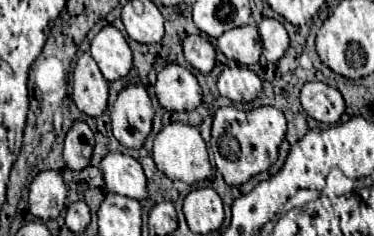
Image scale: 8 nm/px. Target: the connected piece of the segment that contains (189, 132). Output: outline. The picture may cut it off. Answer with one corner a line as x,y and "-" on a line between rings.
169,123
161,129
153,143
153,159
161,173
165,173
171,181
183,181
187,185
205,181
211,175
207,145
197,127
185,123

